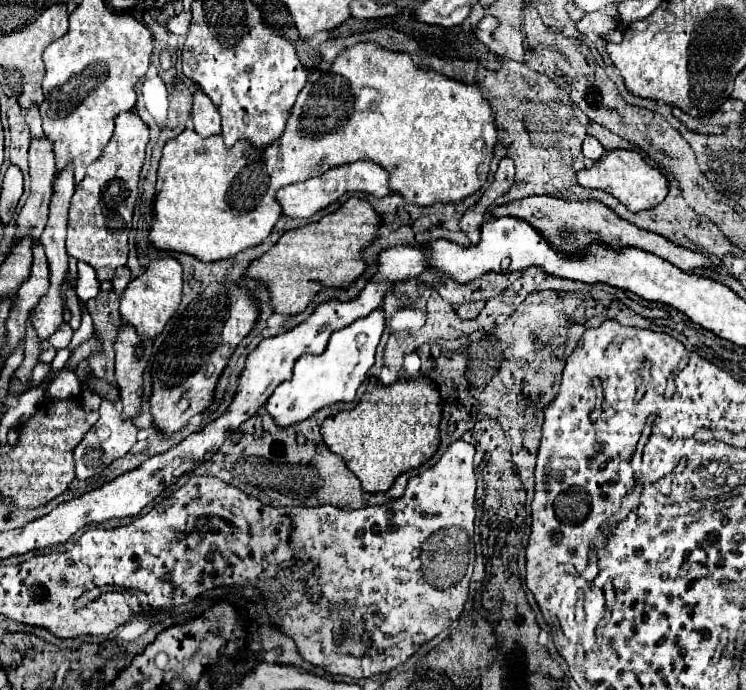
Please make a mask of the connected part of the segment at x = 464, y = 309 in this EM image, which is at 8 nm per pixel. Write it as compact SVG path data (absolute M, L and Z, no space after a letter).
M478 300L478 302L466 302L466 304L462 304L456 312L458 312L458 316L462 318L462 320L474 320L478 314L480 314L480 310L484 308L484 300Z

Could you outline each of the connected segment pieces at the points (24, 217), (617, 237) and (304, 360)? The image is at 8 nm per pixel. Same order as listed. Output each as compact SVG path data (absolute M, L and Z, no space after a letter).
M48 138L32 140L30 144L30 196L18 214L14 244L22 236L28 236L32 244L38 242L46 226L46 218L48 218L48 204L52 198L52 180L54 180L52 144Z
M530 196L530 198L522 198L504 206L498 206L492 210L494 218L502 218L502 216L514 216L520 218L524 222L528 222L534 230L538 230L546 242L552 242L558 250L558 254L564 256L580 256L584 254L590 244L594 240L606 244L612 250L624 250L624 248L640 248L646 252L652 252L668 262L672 262L674 266L678 266L680 270L692 274L696 268L710 268L710 270L718 270L716 264L712 264L702 252L692 252L688 248L682 248L678 244L672 244L668 238L654 234L650 230L642 230L622 218L618 218L608 206L604 206L598 200L562 200L562 198L554 198L554 196Z
M380 310L370 312L366 318L358 318L340 330L336 330L328 342L328 348L320 356L302 356L294 364L294 376L282 382L274 394L266 400L266 412L274 418L276 426L292 426L310 418L316 410L332 406L336 402L352 402L358 386L364 382L366 372L374 364L376 346L384 330L384 314Z

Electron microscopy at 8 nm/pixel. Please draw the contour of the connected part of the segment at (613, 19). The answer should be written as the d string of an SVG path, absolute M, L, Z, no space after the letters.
M604 6L602 10L594 10L590 14L584 14L578 22L576 28L588 36L588 38L598 38L610 34L618 26L618 12L616 6Z

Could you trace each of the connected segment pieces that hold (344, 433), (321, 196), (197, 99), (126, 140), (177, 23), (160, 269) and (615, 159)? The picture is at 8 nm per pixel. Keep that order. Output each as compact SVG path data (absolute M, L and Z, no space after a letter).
M424 376L402 378L392 386L376 380L368 384L354 410L324 420L322 438L334 454L344 458L366 492L388 492L400 474L422 466L436 454L440 446L440 416L442 400L432 380Z
M354 162L354 164L346 164L346 166L336 166L336 168L326 170L318 178L310 178L310 180L280 188L274 198L280 204L284 216L288 216L288 218L310 218L346 194L368 194L374 198L388 196L390 194L388 172L382 166L378 166L376 162Z
M196 90L196 94L194 94L192 122L194 122L194 130L202 138L220 134L220 114L218 114L216 106L210 102L210 98L202 90Z
M122 112L116 118L116 130L104 148L102 156L88 168L84 180L76 186L74 198L70 200L70 220L68 220L68 238L66 250L72 258L90 264L96 270L98 280L112 280L118 266L124 266L128 260L128 232L132 226L134 202L138 196L138 178L144 162L144 150L148 144L148 126L134 112Z
M184 10L182 14L170 18L168 22L168 28L172 34L178 34L178 36L186 36L188 34L188 28L190 28L190 12Z
M164 258L164 260L154 260L150 266L144 270L142 276L134 278L122 298L120 298L120 316L124 324L130 324L136 328L140 336L146 338L156 338L168 320L174 316L176 308L180 306L182 298L182 266L174 258Z
M612 150L602 160L594 162L592 168L580 170L576 174L576 178L578 178L578 184L584 186L584 188L600 188L600 190L606 190L616 200L620 200L630 212L648 210L648 208L660 204L666 198L666 194L668 194L668 178L660 170L652 168L634 150Z

